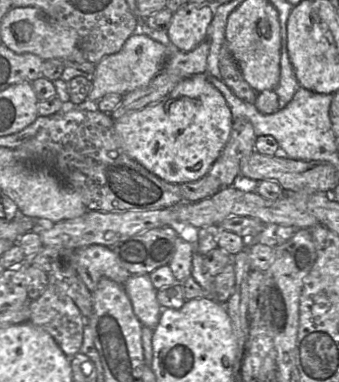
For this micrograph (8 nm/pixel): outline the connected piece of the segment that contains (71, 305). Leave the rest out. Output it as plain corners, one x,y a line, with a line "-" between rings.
48,275
45,291
37,299
29,301
30,319
28,322
43,328
48,332
64,354
70,358
75,356
82,345
85,319
79,308
69,296
69,285
61,277

